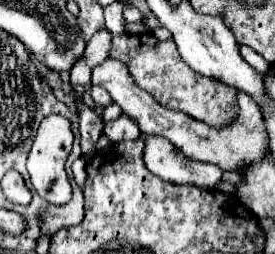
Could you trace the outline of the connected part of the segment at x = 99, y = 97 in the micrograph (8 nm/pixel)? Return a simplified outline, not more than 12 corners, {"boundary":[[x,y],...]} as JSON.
{"boundary":[[92,86],[92,100],[100,108],[114,102],[108,90]]}

